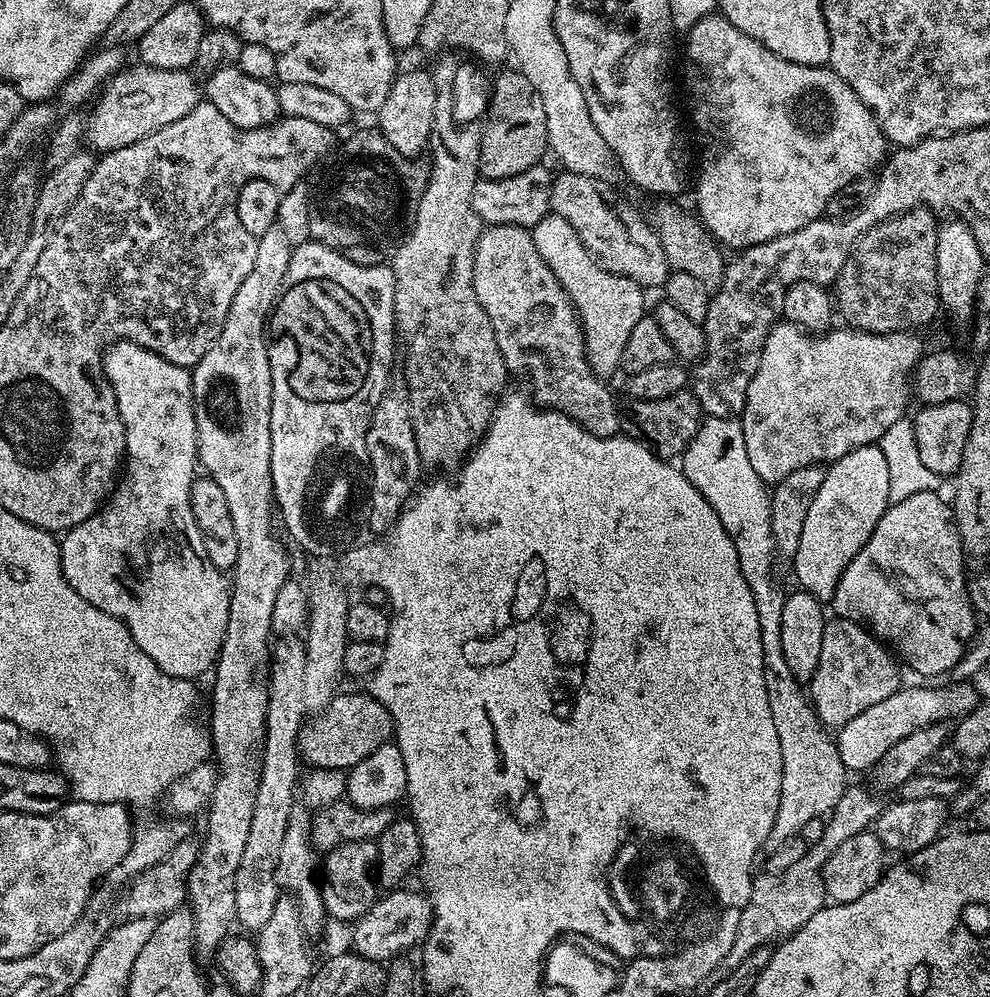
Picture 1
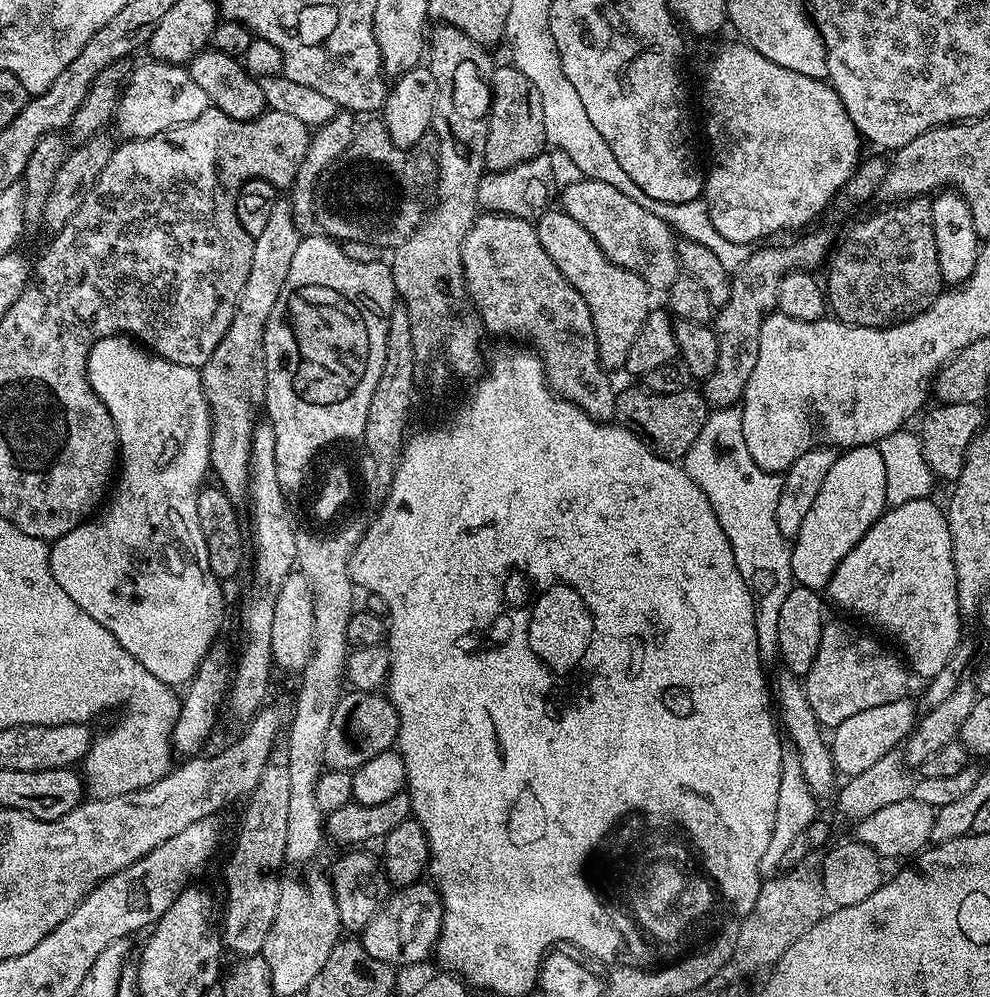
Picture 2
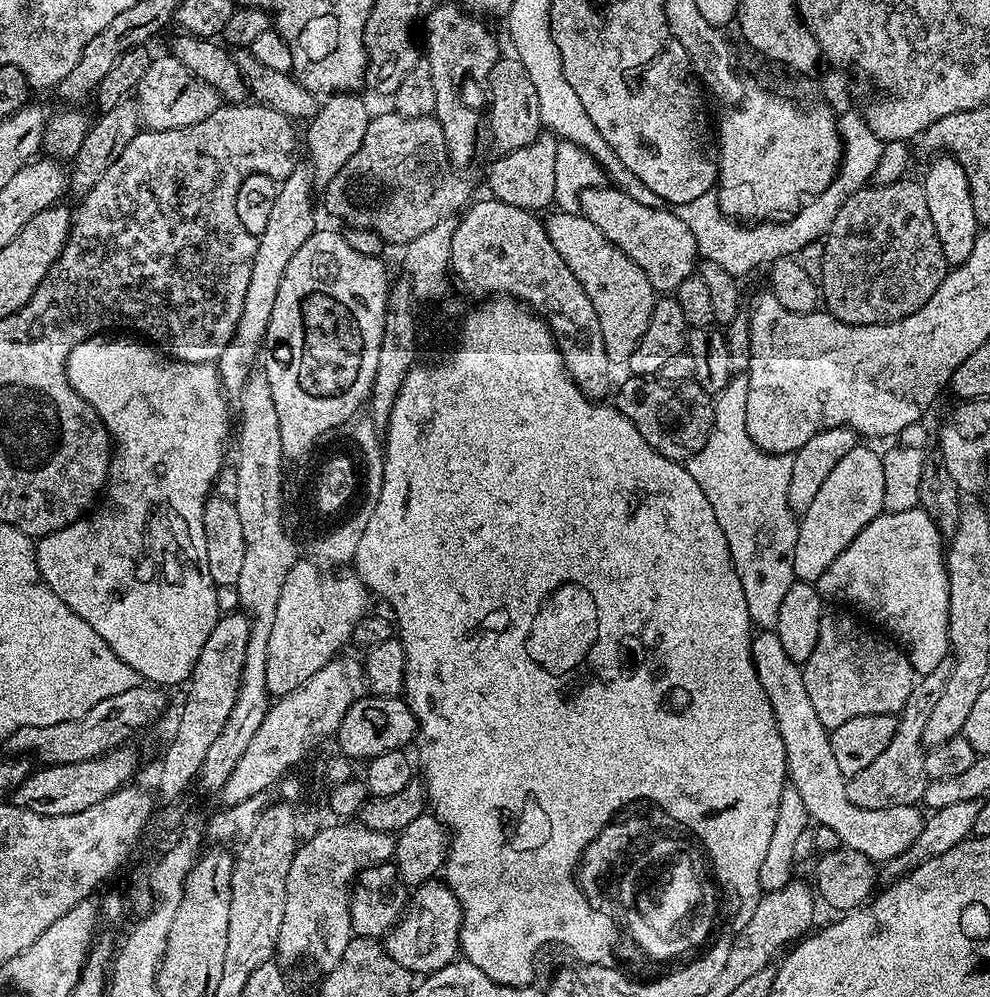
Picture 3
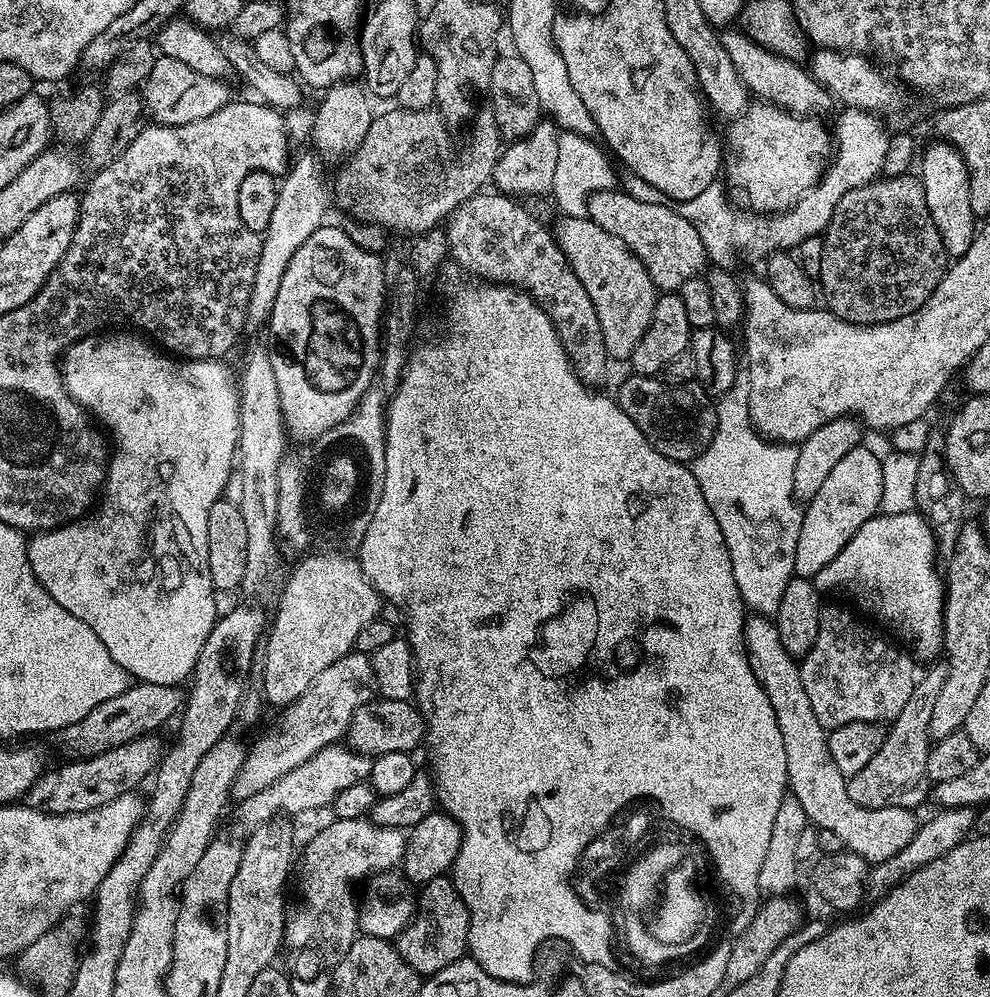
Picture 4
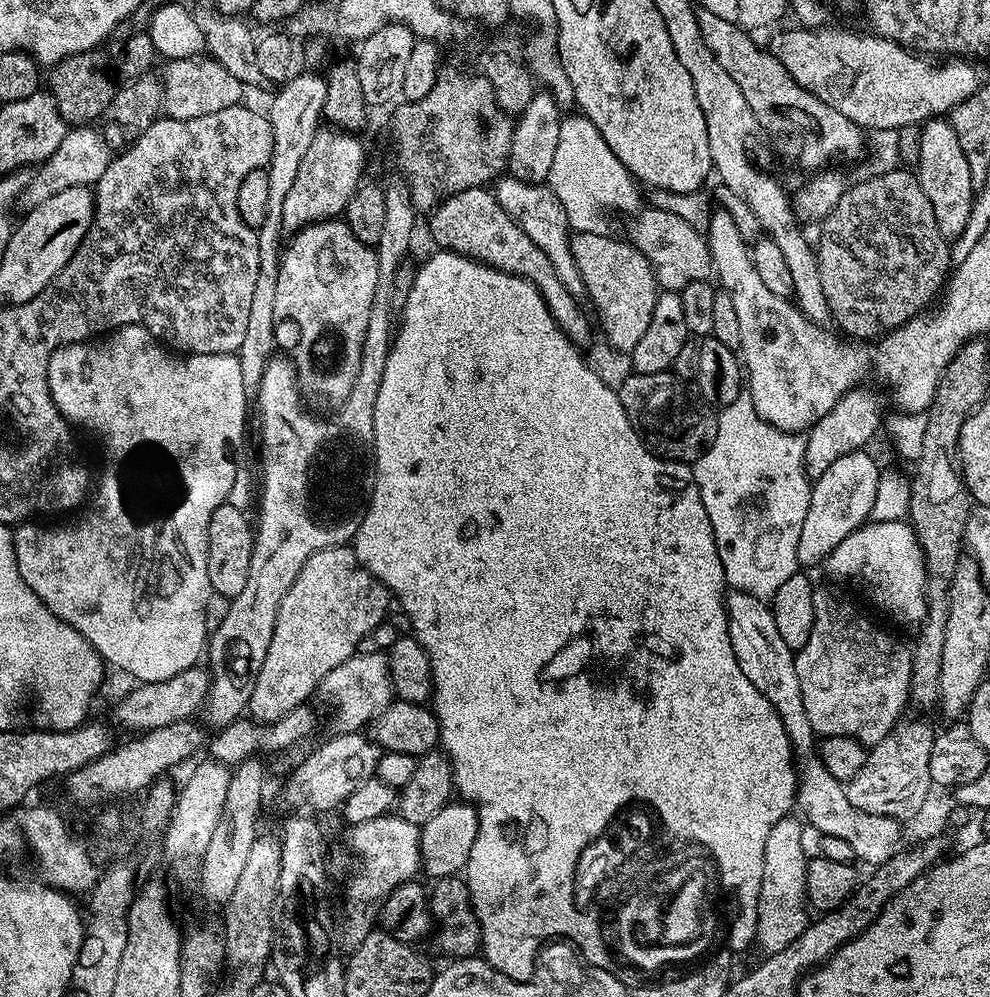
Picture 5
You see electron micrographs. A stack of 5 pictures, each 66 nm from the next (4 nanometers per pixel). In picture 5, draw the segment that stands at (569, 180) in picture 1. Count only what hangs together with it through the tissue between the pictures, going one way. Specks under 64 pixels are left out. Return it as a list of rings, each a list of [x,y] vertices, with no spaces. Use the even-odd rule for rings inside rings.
[[[644,206],[631,220],[632,225],[626,233],[627,239],[644,255],[646,262],[650,262],[657,285],[663,291],[680,293],[683,288],[690,286],[690,282],[707,280],[713,275],[712,255],[705,233],[679,211]]]

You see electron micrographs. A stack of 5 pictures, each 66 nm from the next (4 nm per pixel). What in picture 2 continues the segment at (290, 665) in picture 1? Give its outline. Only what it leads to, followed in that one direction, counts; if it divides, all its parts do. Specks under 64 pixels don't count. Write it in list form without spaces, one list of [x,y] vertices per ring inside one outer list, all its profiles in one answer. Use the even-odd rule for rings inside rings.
[[[273,755],[258,786],[247,797],[244,821],[232,848],[232,857],[224,870],[224,884],[228,887],[228,905],[222,916],[222,940],[237,957],[254,956],[264,951],[266,934],[274,926],[278,914],[278,894],[282,873],[286,868],[286,833],[290,819],[290,770],[288,757]]]

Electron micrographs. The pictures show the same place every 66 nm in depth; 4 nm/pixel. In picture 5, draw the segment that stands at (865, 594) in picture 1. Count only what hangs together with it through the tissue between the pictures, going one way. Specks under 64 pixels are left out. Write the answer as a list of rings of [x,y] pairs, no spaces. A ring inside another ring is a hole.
[[[907,519],[894,522],[872,520],[862,525],[850,538],[842,538],[822,565],[836,580],[849,580],[868,595],[880,612],[900,624],[919,626],[928,609],[926,602],[926,566],[922,546]]]

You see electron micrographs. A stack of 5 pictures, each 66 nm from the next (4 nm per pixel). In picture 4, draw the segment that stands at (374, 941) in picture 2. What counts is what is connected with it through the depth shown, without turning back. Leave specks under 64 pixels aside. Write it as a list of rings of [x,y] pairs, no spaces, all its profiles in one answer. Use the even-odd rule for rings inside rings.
[[[445,874],[423,885],[413,918],[400,931],[394,943],[402,958],[410,962],[413,970],[419,972],[421,977],[427,978],[465,957],[468,936],[469,911],[458,894],[451,875]]]

